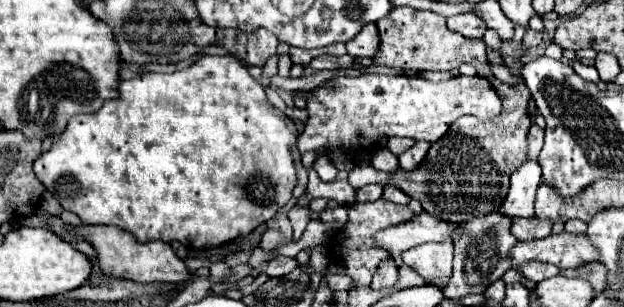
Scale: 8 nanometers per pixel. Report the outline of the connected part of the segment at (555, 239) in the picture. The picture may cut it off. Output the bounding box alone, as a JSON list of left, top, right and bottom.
[513,232,601,268]

